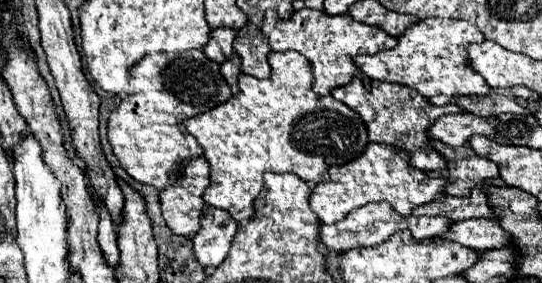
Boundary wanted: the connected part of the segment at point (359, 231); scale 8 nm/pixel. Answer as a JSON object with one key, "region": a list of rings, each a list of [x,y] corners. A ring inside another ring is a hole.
{"region":[[[367,203],[363,207],[351,209],[345,219],[333,223],[333,225],[321,225],[319,229],[319,241],[331,249],[331,251],[343,251],[355,245],[363,245],[363,247],[373,247],[383,243],[385,239],[389,239],[395,231],[403,231],[407,229],[407,217],[399,215],[399,213],[391,213],[391,205],[383,205],[383,203]]]}

